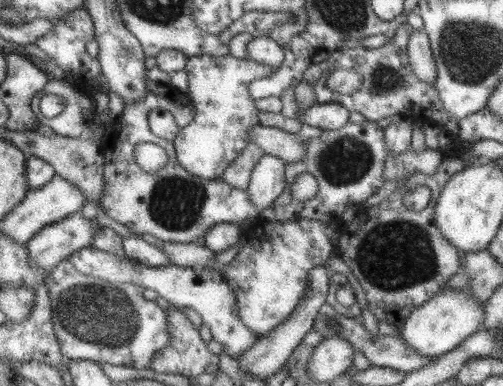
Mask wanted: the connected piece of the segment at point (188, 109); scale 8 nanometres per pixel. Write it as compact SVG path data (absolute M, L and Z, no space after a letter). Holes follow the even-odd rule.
M146 79L146 97L132 103L124 103L122 115L110 121L112 124L111 135L106 135L108 147L104 147L106 159L103 177L105 178L106 193L101 197L101 209L112 219L122 223L134 235L150 233L163 242L196 242L198 237L219 223L238 224L243 221L253 223L261 217L260 212L248 195L247 189L238 189L228 185L222 179L209 180L191 174L180 165L173 141L164 140L151 133L148 123L148 113L152 109L169 111L182 129L194 117L196 108L187 93L182 93L180 98L154 88L152 82ZM140 143L156 143L163 147L168 154L168 163L155 175L144 171L136 158L134 147Z

